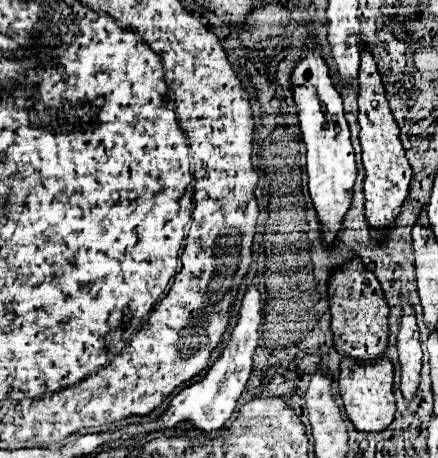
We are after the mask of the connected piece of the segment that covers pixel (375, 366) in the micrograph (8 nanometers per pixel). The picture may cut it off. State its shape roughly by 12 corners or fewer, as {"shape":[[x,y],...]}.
{"shape":[[342,358],[338,390],[356,430],[392,422],[394,368]]}

